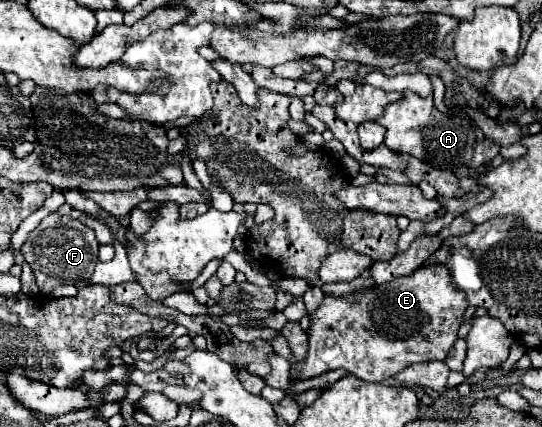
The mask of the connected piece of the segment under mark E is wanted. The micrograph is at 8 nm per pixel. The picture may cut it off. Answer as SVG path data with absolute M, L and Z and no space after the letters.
M432 263L416 269L412 275L374 285L366 289L362 301L356 301L352 293L344 297L324 295L322 305L310 315L310 347L300 367L302 381L332 369L346 369L362 381L380 383L418 361L442 361L458 339L466 307L466 293L452 283L448 267L442 263Z

